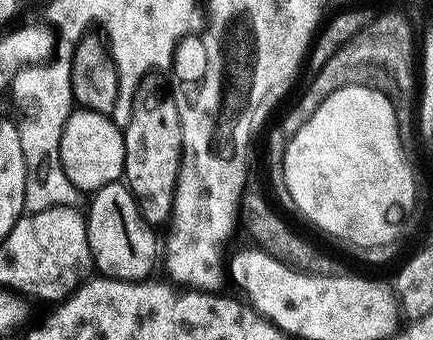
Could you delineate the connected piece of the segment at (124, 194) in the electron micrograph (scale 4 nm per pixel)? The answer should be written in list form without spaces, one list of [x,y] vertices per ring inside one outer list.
[[[121,181],[107,183],[107,187],[97,190],[88,198],[89,213],[84,214],[87,243],[91,265],[100,276],[114,277],[116,281],[143,281],[159,265],[159,241],[152,226],[141,218],[129,186]]]

